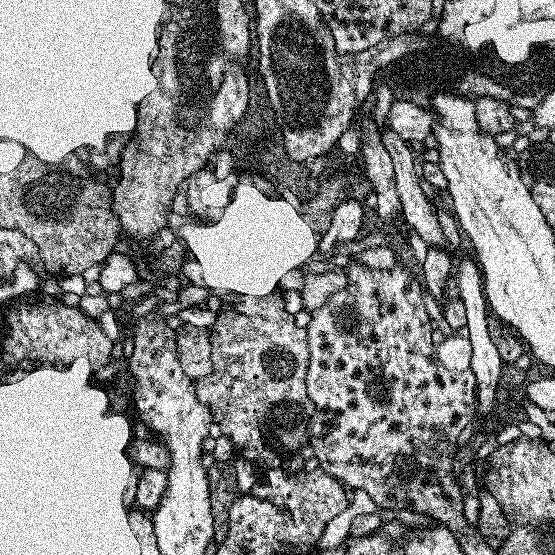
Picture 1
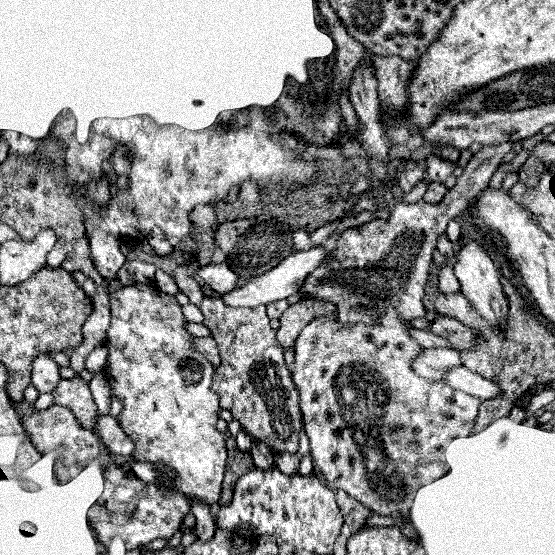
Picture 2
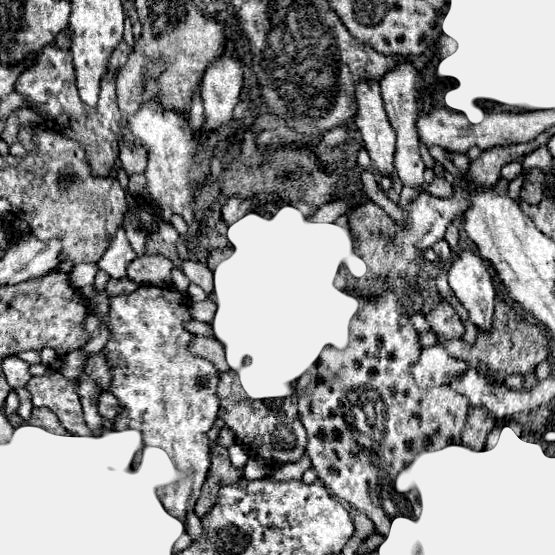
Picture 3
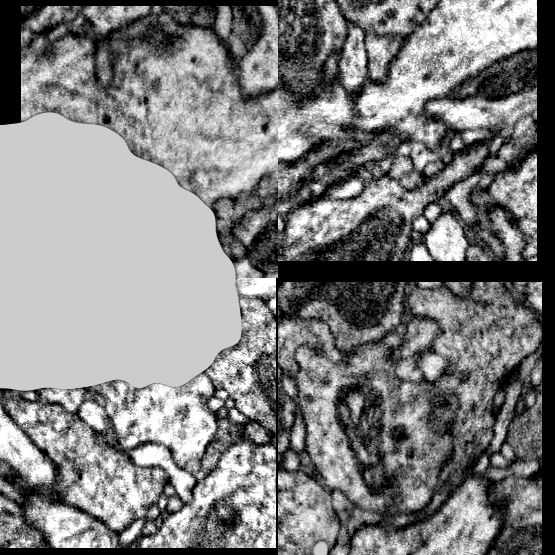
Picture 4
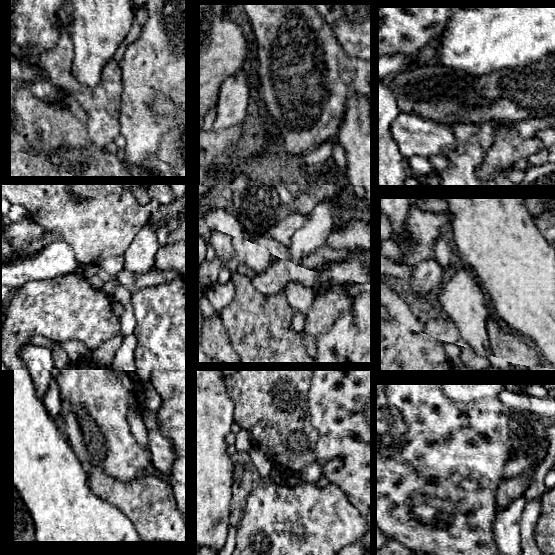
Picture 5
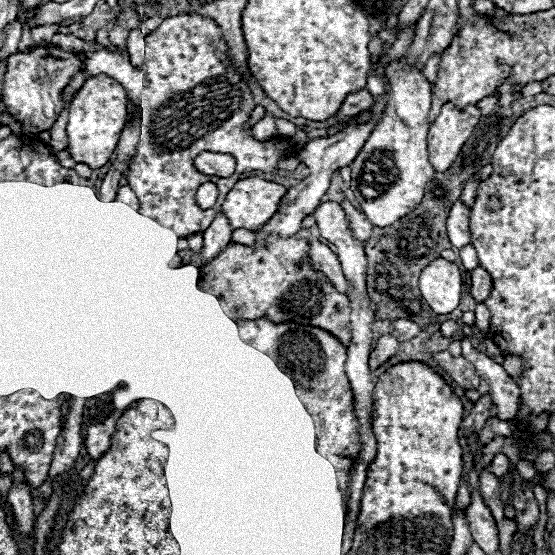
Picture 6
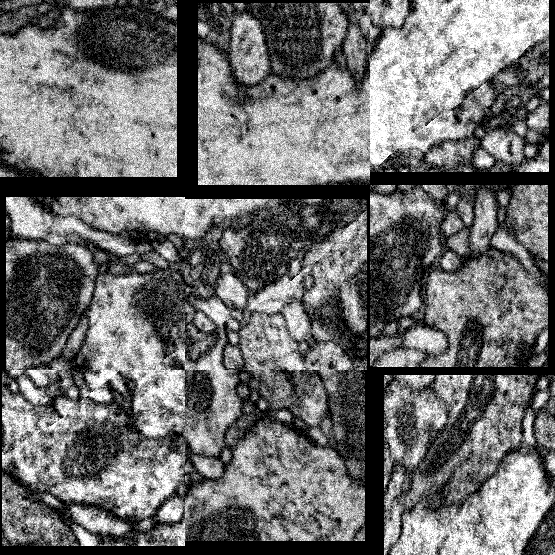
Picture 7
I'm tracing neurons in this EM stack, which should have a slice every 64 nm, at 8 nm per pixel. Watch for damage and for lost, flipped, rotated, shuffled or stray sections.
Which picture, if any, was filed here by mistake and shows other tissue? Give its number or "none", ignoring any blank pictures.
6

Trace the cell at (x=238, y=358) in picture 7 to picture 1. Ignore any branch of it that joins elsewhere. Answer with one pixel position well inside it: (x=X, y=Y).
(x=193, y=345)

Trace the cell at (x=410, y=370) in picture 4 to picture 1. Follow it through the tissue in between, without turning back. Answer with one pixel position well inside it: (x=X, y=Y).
(x=455, y=354)

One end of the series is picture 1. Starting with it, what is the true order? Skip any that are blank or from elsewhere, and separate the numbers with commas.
1, 5, 3, 2, 4, 7

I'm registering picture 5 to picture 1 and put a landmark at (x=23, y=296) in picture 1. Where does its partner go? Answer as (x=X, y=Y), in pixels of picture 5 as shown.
(x=44, y=281)

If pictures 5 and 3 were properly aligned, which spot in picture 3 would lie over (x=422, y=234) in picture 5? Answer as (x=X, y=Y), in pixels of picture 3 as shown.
(x=434, y=217)

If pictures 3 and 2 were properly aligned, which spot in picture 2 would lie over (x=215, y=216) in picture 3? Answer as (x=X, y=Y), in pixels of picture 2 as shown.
(x=204, y=230)

